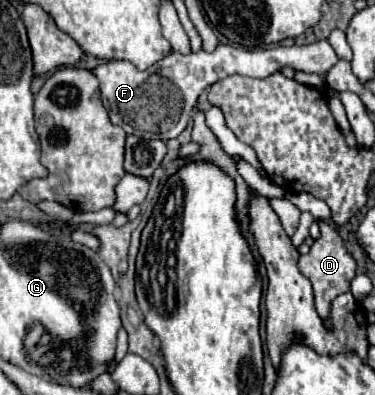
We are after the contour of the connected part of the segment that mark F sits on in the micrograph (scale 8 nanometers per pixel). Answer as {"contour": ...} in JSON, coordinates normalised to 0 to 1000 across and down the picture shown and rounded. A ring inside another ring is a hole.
{"contour":[[[875,101],[805,111],[805,116],[768,116],[768,122],[736,116],[720,127],[645,127],[645,122],[587,111],[560,137],[544,127],[507,132],[507,137],[453,132],[384,182],[373,182],[352,157],[293,152],[261,162],[245,177],[245,187],[267,208],[272,263],[283,268],[293,304],[304,314],[325,319],[336,339],[363,339],[379,349],[427,349],[443,359],[453,349],[469,349],[496,324],[512,294],[512,273],[523,268],[523,253],[539,238],[539,228],[603,192],[645,187],[667,197],[709,197],[725,182],[747,177],[752,167],[779,167],[821,187],[843,182],[864,192],[896,157],[901,142],[875,111]]]}

